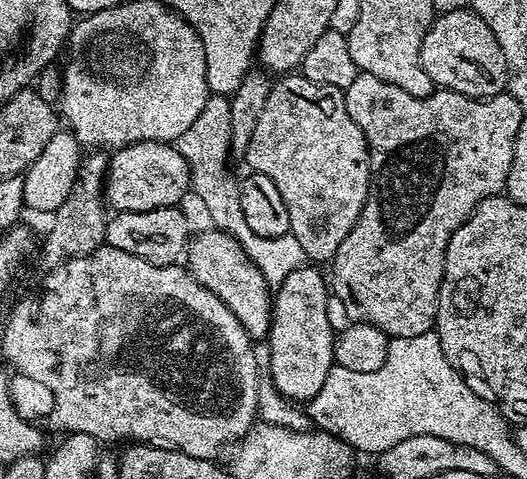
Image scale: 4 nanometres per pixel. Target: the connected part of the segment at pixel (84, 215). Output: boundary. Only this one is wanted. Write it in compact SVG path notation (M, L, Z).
M89 150L80 157L80 164L77 167L77 175L72 180L70 193L64 199L56 212L52 213L53 225L45 236L45 245L40 245L41 264L45 270L58 268L68 260L74 260L80 256L92 256L93 252L105 244L105 221L107 219L107 205L103 199L105 195L105 175L109 173L109 162L111 156L105 150Z

